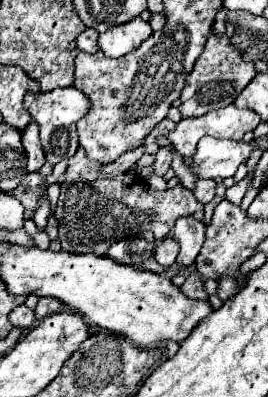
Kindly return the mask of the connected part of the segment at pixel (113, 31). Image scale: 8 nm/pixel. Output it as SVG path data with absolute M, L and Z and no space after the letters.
M138 16L122 26L112 26L102 32L98 38L98 46L104 54L110 54L110 58L118 58L134 50L144 38L148 38L148 34L152 34L150 24Z

